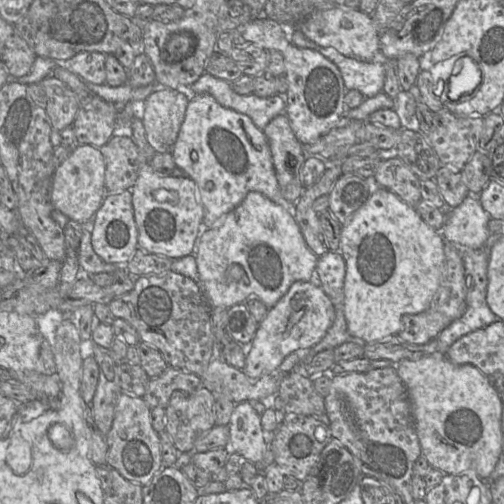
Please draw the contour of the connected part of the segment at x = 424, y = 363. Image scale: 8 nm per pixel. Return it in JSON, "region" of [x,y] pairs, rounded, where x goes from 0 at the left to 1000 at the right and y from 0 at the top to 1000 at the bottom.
{"region":[[[863,698],[831,712],[800,712],[786,722],[786,738],[804,764],[817,808],[825,859],[831,871],[835,897],[845,907],[851,923],[879,935],[883,940],[915,940],[938,933],[952,950],[966,950],[980,933],[992,903],[998,899],[998,863],[994,849],[996,798],[980,766],[954,736],[935,722],[903,722],[885,708],[885,702]]]}

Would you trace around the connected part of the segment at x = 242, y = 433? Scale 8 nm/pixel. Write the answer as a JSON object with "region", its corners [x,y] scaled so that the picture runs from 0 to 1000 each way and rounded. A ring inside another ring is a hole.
{"region":[[[494,796],[468,800],[454,841],[454,889],[502,921],[520,915],[528,895],[518,825]]]}

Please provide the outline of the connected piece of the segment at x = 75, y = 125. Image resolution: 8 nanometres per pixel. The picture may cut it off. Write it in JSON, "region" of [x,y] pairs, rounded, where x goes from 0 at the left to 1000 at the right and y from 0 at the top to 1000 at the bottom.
{"region":[[[218,202],[198,210],[190,216],[157,214],[141,248],[153,286],[175,286],[198,294],[224,270],[234,212]]]}

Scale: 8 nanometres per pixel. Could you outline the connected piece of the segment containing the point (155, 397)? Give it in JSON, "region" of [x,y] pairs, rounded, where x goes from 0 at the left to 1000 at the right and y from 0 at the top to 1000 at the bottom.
{"region":[[[335,728],[315,746],[298,750],[282,786],[298,812],[329,810],[343,778],[381,780],[401,766],[395,744]]]}

